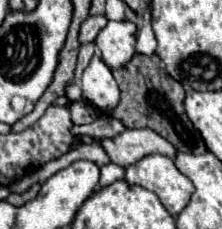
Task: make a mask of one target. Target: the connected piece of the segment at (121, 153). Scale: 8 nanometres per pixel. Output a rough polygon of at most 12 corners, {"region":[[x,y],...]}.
{"region":[[152,129],[102,139],[110,161],[128,167],[152,153],[172,159],[174,145]]}

